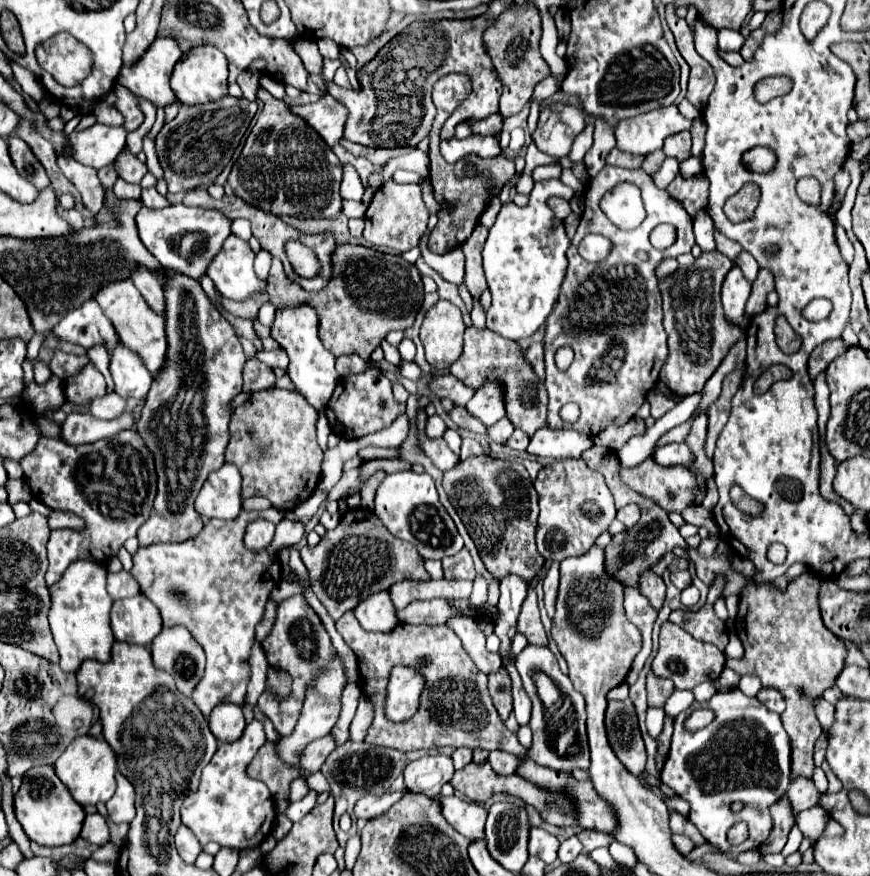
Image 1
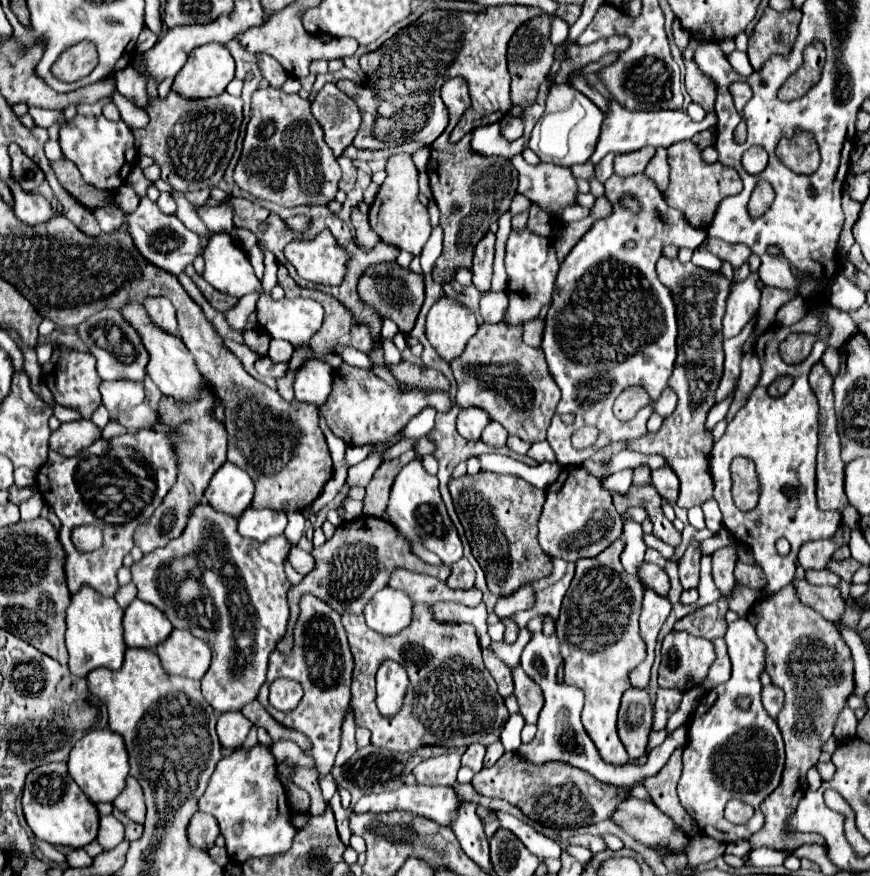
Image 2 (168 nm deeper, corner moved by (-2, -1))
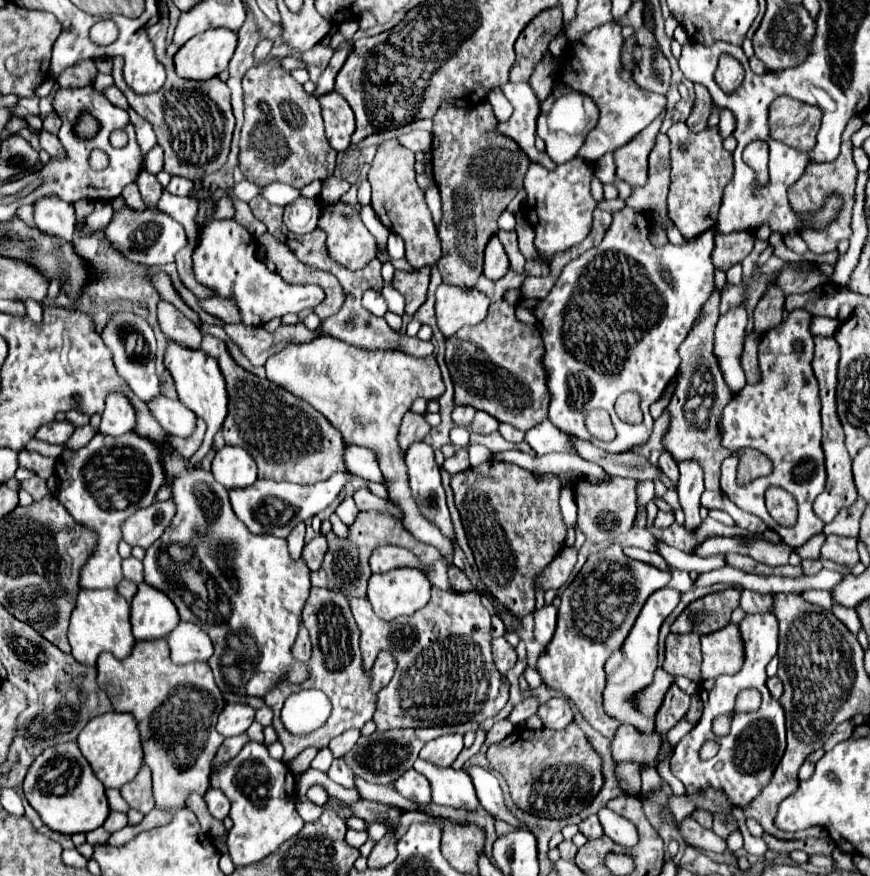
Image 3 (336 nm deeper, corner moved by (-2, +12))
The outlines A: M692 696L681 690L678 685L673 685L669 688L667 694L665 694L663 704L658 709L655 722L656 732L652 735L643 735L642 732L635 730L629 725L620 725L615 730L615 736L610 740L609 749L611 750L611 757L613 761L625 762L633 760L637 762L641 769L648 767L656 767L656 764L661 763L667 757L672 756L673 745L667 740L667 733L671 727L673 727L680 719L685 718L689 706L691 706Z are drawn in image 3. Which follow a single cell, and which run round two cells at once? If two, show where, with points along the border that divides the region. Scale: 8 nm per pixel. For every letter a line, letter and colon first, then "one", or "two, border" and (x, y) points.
A: two, border (656, 732), (661, 737), (660, 749), (655, 759), (656, 763)

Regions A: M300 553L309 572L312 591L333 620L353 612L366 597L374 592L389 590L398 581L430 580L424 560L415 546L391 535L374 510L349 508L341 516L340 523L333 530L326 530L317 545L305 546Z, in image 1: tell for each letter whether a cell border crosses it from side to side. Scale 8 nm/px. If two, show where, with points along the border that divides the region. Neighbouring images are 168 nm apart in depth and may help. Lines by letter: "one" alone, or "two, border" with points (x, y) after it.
A: one

